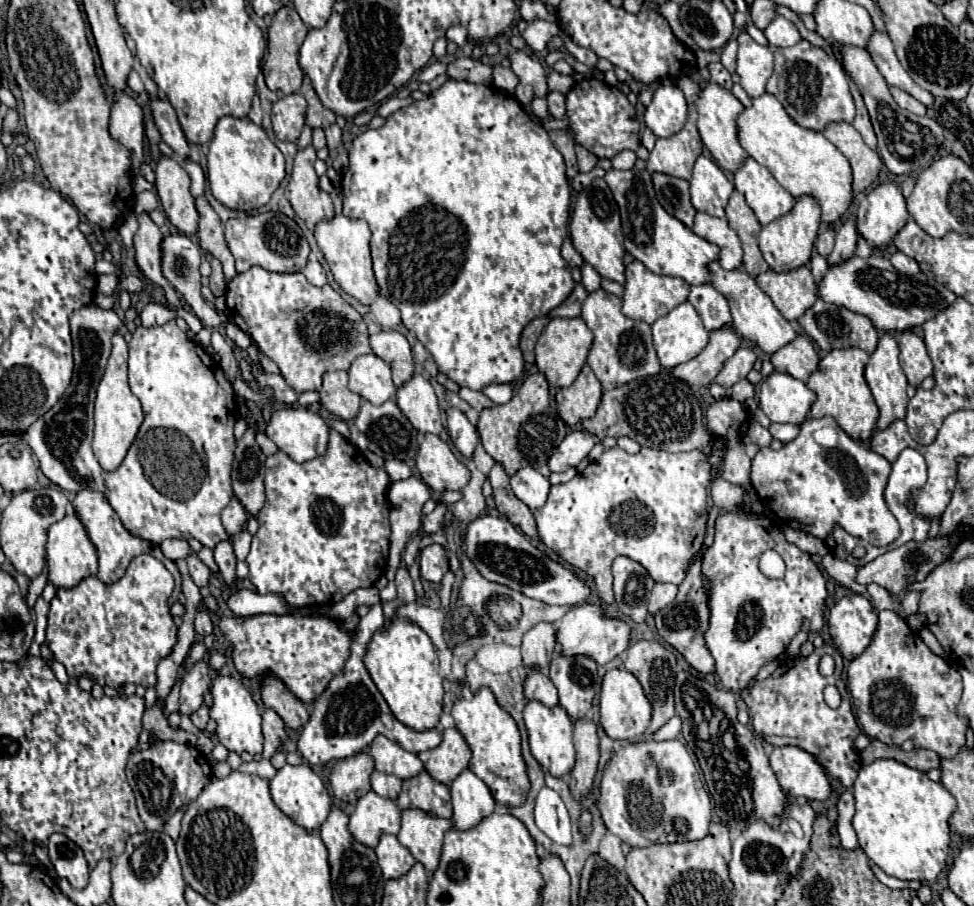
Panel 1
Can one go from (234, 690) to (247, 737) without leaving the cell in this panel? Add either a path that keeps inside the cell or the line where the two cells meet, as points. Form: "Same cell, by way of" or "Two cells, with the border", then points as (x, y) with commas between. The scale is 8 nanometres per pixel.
Same cell, by way of (240, 714)

